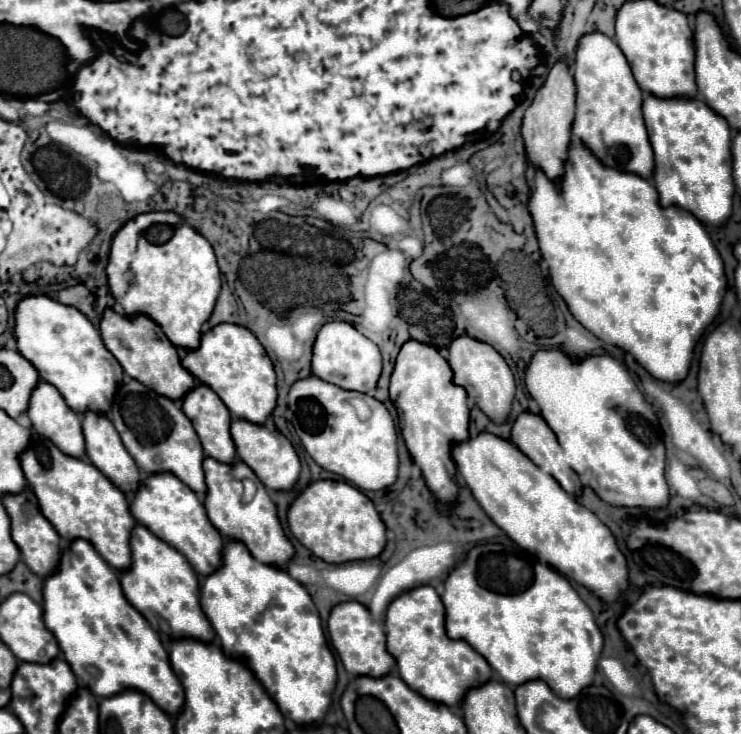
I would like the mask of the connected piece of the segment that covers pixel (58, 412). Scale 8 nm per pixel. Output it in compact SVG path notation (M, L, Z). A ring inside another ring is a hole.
M39 381L29 399L29 419L35 433L51 439L63 453L83 459L83 433L79 433L79 413L73 411L61 393L45 381Z

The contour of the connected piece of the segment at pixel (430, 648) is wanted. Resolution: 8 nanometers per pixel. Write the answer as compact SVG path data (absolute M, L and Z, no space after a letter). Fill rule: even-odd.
M421 585L401 593L387 609L387 651L395 657L399 675L411 689L431 697L431 701L443 701L445 705L459 705L463 693L483 681L491 679L489 663L475 653L465 641L453 641L445 633L445 609L441 597L431 585Z

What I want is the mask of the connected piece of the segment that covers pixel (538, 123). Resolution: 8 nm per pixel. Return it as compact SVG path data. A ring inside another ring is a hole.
M561 57L555 61L551 67L545 83L537 89L535 99L531 107L527 107L525 117L523 117L523 139L525 139L525 149L527 157L535 167L541 167L549 179L559 179L563 173L563 165L567 159L567 145L571 141L571 123L575 117L575 81L569 71L569 65Z

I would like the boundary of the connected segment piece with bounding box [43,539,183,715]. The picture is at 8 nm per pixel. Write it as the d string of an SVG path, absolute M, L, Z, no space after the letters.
M71 541L61 555L57 571L45 577L43 619L79 685L87 687L93 695L111 697L125 689L139 689L169 715L177 715L183 707L183 687L171 669L159 635L123 597L117 571L99 557L89 541Z

